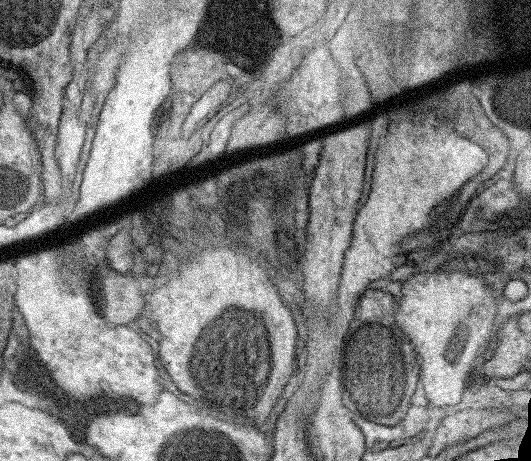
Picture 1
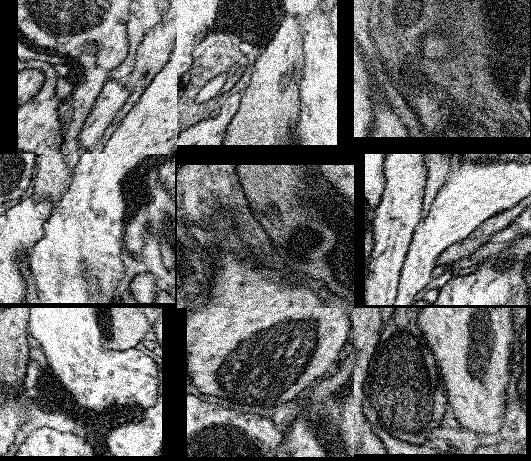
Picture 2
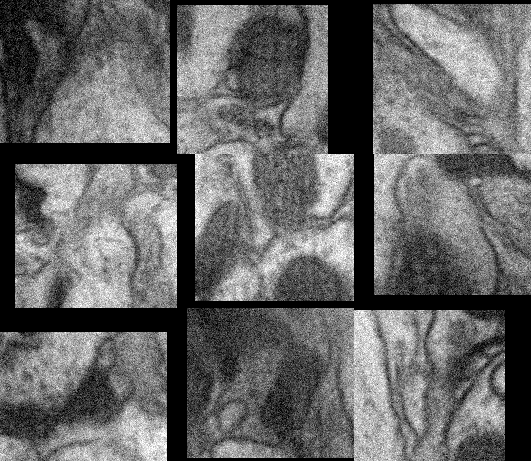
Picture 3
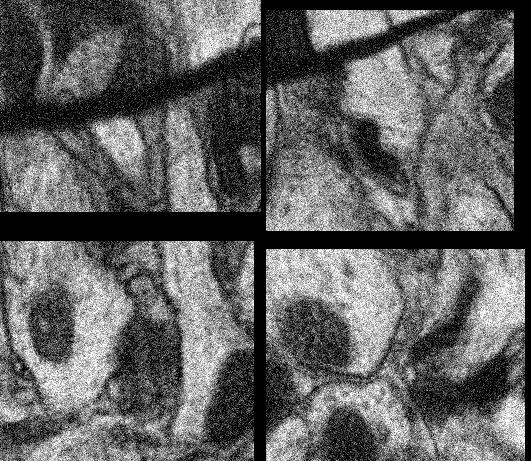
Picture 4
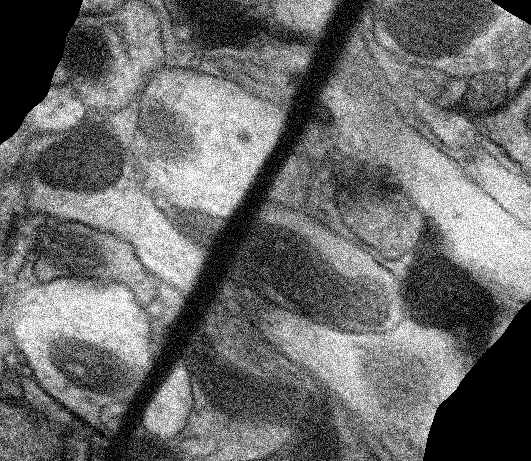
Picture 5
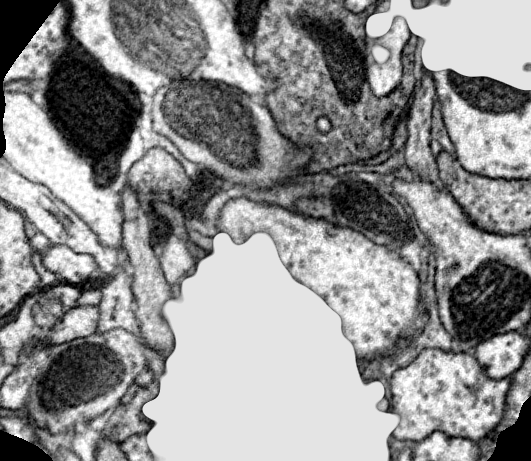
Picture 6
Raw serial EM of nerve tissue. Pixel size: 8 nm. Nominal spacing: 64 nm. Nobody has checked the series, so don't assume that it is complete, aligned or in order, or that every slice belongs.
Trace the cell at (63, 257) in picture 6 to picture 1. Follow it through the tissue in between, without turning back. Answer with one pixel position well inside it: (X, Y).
(71, 142)

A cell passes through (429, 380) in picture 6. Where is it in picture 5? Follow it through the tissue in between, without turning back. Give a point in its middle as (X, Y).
(105, 61)

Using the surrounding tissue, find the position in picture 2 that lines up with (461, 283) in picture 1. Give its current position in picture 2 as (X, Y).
(488, 285)

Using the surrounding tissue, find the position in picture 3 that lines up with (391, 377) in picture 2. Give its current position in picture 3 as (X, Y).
(281, 55)

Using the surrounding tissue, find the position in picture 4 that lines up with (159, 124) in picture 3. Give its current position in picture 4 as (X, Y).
(388, 280)

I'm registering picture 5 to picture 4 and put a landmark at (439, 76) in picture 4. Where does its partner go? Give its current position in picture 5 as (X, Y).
(417, 104)

